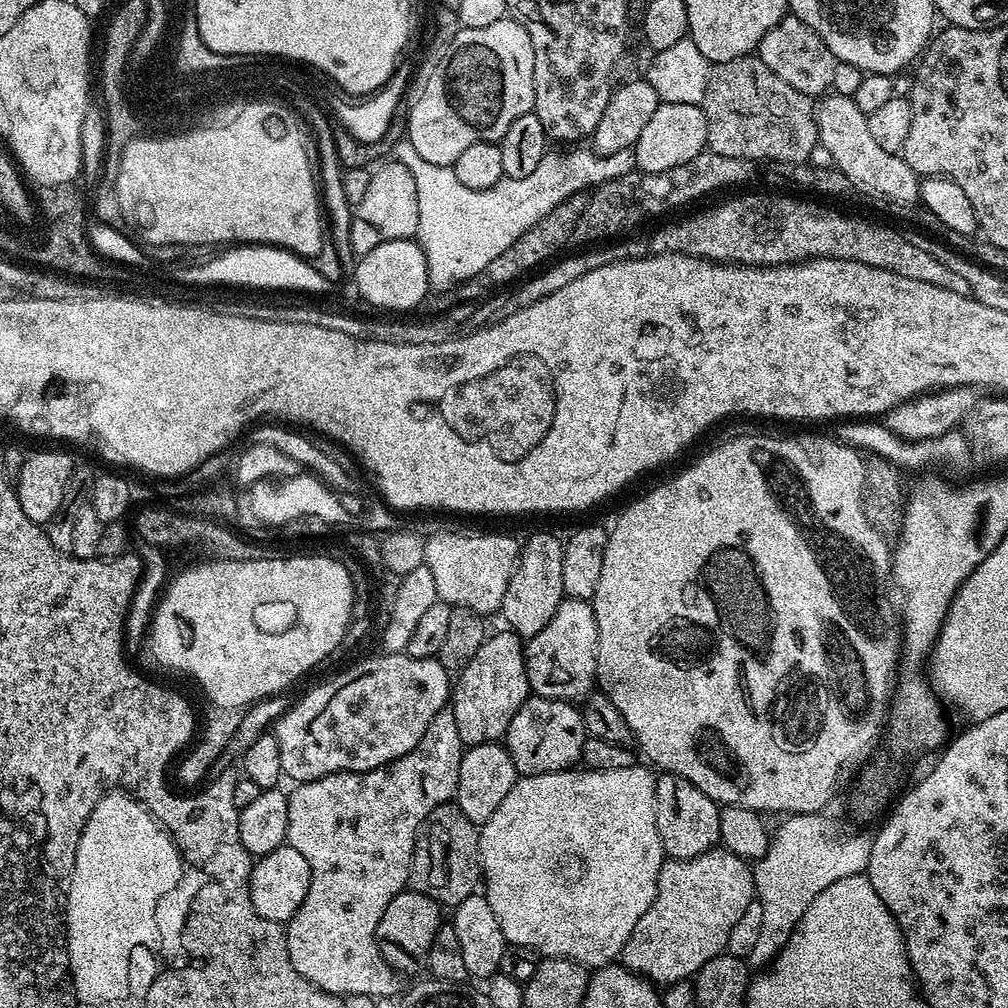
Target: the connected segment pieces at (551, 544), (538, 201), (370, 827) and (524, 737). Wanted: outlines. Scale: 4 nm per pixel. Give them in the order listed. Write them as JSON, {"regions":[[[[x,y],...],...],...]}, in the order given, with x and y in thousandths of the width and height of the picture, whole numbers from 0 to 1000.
{"regions":[[[[532,528],[524,537],[519,537],[512,564],[502,581],[502,589],[496,598],[495,610],[505,624],[517,633],[534,629],[542,617],[550,611],[550,605],[561,595],[558,581],[558,550],[560,536],[548,528]]],[[[400,138],[391,148],[392,158],[407,169],[413,186],[413,208],[415,218],[412,237],[415,239],[421,257],[423,278],[433,288],[449,287],[453,283],[473,275],[480,270],[494,252],[502,248],[508,240],[513,240],[520,229],[525,228],[535,217],[542,216],[556,201],[569,190],[578,190],[587,183],[594,185],[608,175],[616,175],[628,170],[629,155],[626,150],[612,151],[609,155],[596,155],[588,158],[588,163],[579,163],[575,155],[568,157],[564,163],[559,163],[548,149],[541,150],[532,168],[522,173],[522,177],[497,177],[485,187],[467,187],[458,185],[447,166],[439,163],[428,163],[409,148],[405,138]]],[[[441,700],[438,702],[435,708],[431,708],[431,716],[427,716],[427,720],[423,720],[423,728],[419,728],[419,736],[415,736],[415,740],[411,740],[411,744],[407,744],[407,748],[399,748],[399,752],[395,752],[386,758],[380,758],[379,761],[372,762],[366,766],[332,766],[314,774],[303,774],[295,777],[291,781],[294,783],[289,783],[286,786],[286,818],[284,819],[286,832],[284,836],[292,843],[296,843],[296,847],[300,847],[300,851],[304,851],[304,855],[308,859],[308,867],[310,868],[308,871],[308,883],[304,887],[300,899],[296,899],[296,903],[284,917],[286,945],[288,946],[288,954],[292,954],[292,962],[296,962],[296,966],[300,970],[304,970],[319,983],[338,990],[350,988],[351,986],[363,986],[374,990],[379,988],[392,989],[398,983],[398,969],[379,950],[379,946],[373,938],[375,915],[379,911],[379,906],[383,904],[383,899],[387,899],[387,895],[396,885],[402,884],[404,877],[401,876],[407,873],[409,869],[409,858],[411,856],[409,844],[412,841],[414,844],[415,841],[415,822],[433,801],[437,798],[445,797],[451,791],[452,781],[454,780],[454,760],[458,760],[461,741],[458,732],[454,732],[454,716],[450,716],[450,708],[447,701]]],[[[525,689],[524,694],[510,708],[504,721],[502,741],[512,758],[512,765],[516,770],[533,770],[539,766],[559,766],[566,763],[567,758],[576,753],[579,745],[581,727],[576,710],[576,703],[570,697],[562,694],[547,694],[541,690]]]]}

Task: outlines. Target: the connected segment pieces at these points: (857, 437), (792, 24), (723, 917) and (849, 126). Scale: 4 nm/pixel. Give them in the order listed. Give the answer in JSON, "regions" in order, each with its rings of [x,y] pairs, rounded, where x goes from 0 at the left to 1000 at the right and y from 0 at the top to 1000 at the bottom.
{"regions":[[[[837,417],[828,422],[828,436],[835,440],[841,440],[851,446],[860,448],[865,447],[872,455],[884,458],[890,464],[901,464],[903,466],[911,466],[919,462],[927,462],[931,459],[948,460],[965,453],[965,441],[961,432],[955,430],[956,427],[949,425],[942,427],[931,434],[900,437],[885,428],[878,420],[871,417]]],[[[780,14],[772,26],[760,30],[752,55],[764,69],[768,69],[768,73],[772,73],[772,77],[776,77],[776,81],[781,81],[783,85],[788,85],[788,89],[804,97],[816,96],[824,88],[827,65],[831,63],[829,56],[823,54],[823,46],[815,42],[813,35],[790,16]]],[[[711,839],[680,853],[660,852],[653,867],[653,879],[649,887],[649,895],[637,911],[633,911],[633,919],[625,927],[614,951],[619,959],[651,978],[662,978],[689,969],[690,963],[704,950],[715,947],[724,923],[732,915],[750,889],[749,875],[743,854],[730,849],[717,839]]],[[[821,93],[809,104],[810,128],[813,134],[815,145],[822,150],[828,166],[843,177],[844,181],[852,183],[858,191],[873,194],[885,204],[900,204],[913,198],[914,176],[897,159],[896,154],[875,149],[871,141],[867,141],[863,133],[861,116],[843,95]]]]}

